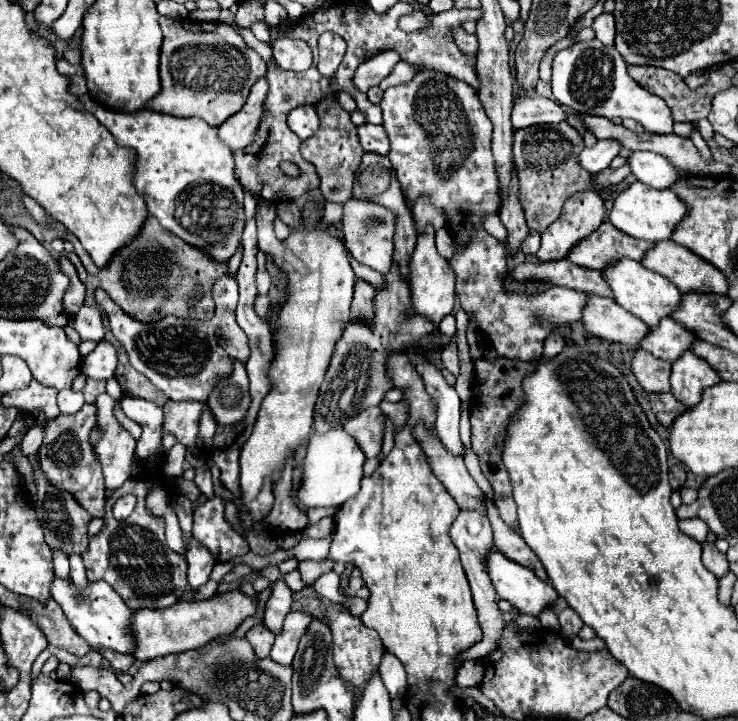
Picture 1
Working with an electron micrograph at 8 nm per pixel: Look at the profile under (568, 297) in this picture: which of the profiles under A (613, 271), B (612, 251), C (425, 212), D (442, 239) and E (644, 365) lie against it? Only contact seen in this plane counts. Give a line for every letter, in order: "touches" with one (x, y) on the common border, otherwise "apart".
A: apart
B: apart
C: touches (433, 205)
D: touches (452, 240)
E: apart

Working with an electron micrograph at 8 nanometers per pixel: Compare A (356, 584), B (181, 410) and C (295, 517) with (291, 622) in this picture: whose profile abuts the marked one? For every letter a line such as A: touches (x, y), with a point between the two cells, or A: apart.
A: apart
B: apart
C: apart

